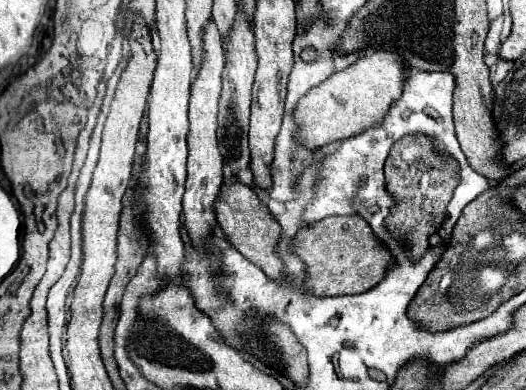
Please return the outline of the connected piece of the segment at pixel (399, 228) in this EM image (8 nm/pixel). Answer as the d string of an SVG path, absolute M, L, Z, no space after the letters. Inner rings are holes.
M405 135L391 147L385 161L385 183L395 199L391 213L385 219L387 231L403 245L407 257L415 263L431 247L429 235L437 233L447 217L447 205L459 183L459 165L449 153L439 151L431 137Z

